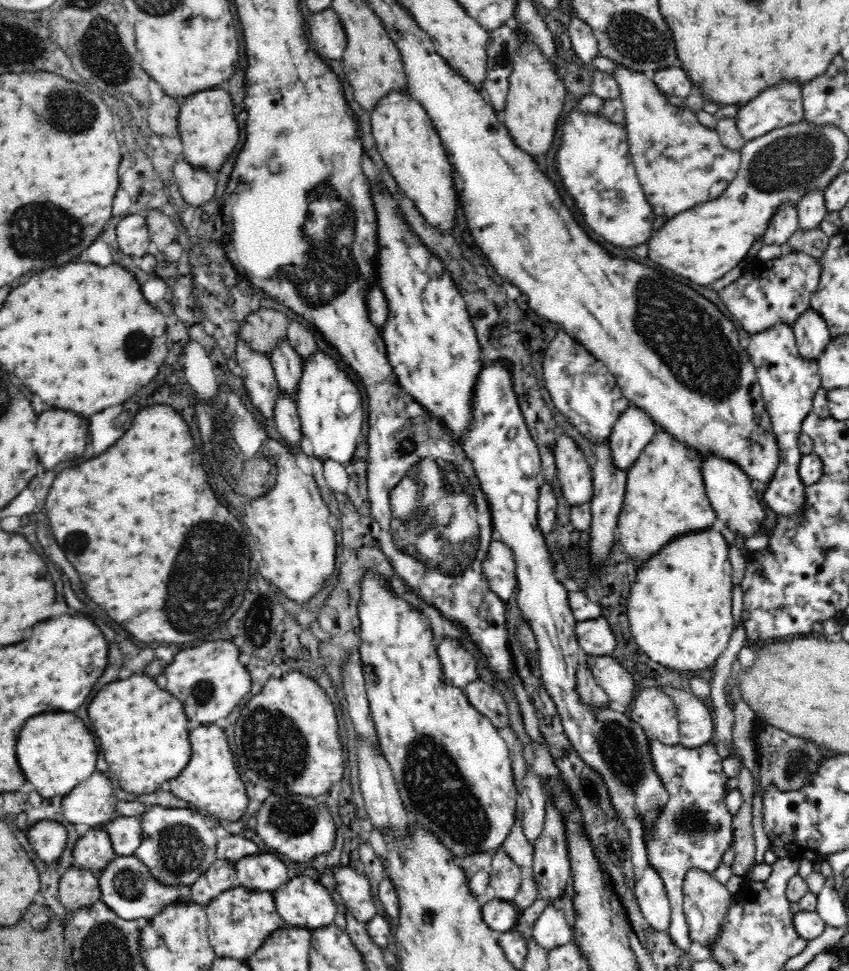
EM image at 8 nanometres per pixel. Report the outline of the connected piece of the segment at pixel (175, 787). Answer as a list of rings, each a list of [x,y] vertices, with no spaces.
[[[200,726],[190,732],[190,744],[192,744],[192,760],[182,770],[182,774],[170,782],[172,792],[196,806],[200,812],[212,814],[212,817],[230,822],[240,820],[248,806],[244,782],[240,780],[240,774],[234,764],[234,754],[230,752],[226,734],[218,726]]]

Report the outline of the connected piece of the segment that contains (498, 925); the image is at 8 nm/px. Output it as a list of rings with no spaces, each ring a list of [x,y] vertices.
[[[495,898],[482,906],[481,913],[488,928],[499,934],[515,930],[520,910],[512,901]]]

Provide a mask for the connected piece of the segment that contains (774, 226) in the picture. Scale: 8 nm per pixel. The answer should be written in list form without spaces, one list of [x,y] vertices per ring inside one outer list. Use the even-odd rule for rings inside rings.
[[[786,202],[770,218],[768,228],[763,234],[763,244],[784,244],[799,228],[796,204]]]

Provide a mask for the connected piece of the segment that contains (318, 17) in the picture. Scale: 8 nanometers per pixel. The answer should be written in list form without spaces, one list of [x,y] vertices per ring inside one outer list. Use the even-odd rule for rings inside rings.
[[[328,8],[312,13],[308,18],[308,32],[318,56],[341,60],[347,48],[347,37],[336,11]]]

